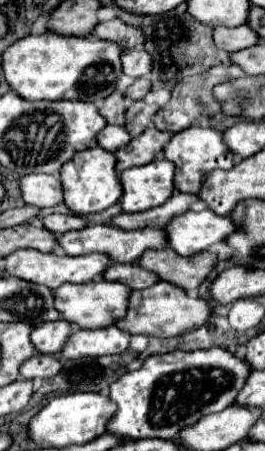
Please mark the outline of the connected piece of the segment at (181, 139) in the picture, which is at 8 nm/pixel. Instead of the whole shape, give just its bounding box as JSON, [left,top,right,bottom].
[162,126,236,192]

